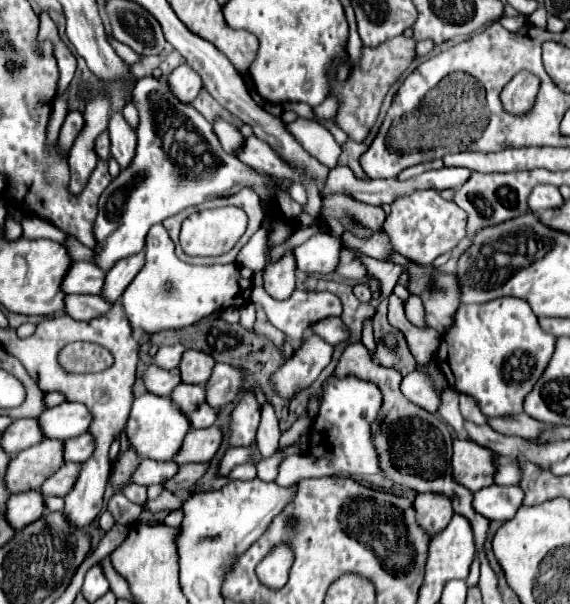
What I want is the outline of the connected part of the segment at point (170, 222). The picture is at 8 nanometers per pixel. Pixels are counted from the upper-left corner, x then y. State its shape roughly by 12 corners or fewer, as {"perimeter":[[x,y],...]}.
{"perimeter":[[186,210],[172,218],[166,218],[162,224],[168,230],[174,244],[178,244],[180,224],[186,218]]}

